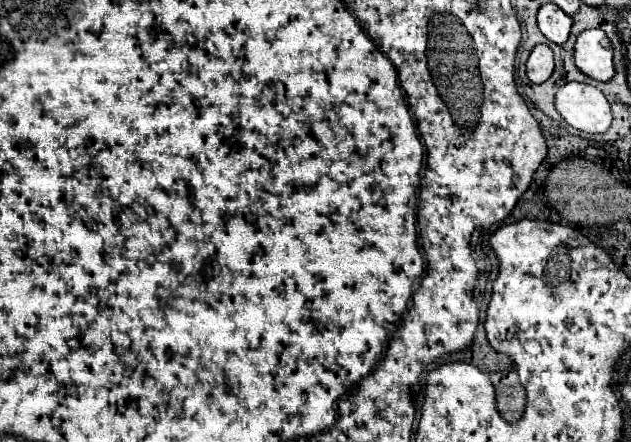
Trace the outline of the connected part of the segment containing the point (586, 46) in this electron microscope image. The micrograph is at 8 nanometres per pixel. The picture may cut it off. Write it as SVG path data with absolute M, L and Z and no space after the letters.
M600 29L582 31L574 43L574 63L584 75L596 81L610 81L614 75L614 63L606 33Z

